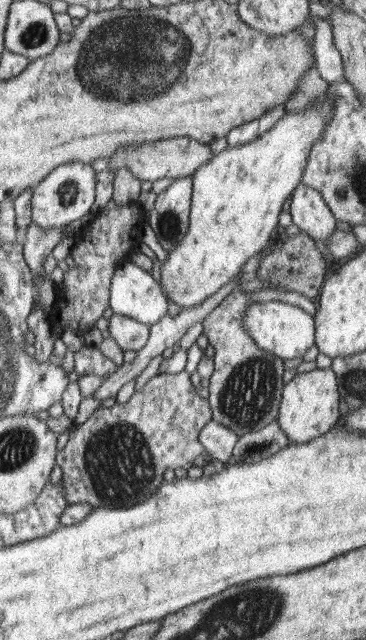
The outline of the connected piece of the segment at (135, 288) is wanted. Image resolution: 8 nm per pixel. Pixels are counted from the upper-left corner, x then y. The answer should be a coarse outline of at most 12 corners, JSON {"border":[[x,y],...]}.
{"border":[[132,261],[115,271],[111,313],[151,327],[167,313],[159,283]]}

